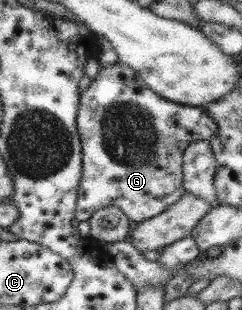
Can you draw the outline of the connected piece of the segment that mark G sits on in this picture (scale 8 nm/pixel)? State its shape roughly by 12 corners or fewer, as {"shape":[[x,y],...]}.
{"shape":[[134,70],[79,93],[74,212],[137,223],[186,192],[183,151],[217,128]]}

